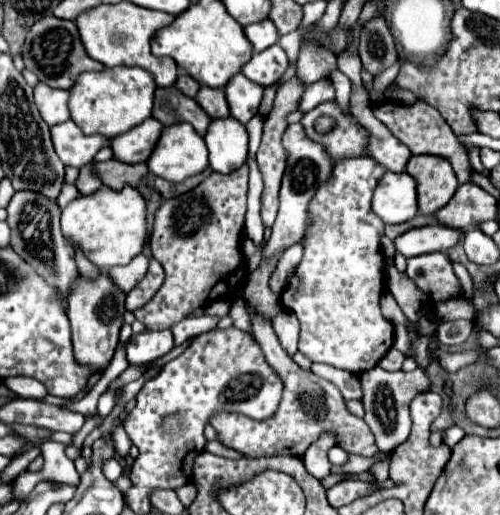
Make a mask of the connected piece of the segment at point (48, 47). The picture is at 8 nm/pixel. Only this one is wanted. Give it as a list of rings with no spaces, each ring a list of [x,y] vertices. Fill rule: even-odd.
[[[44,16],[40,18],[28,32],[28,38],[22,46],[22,58],[26,68],[30,68],[40,82],[46,82],[52,88],[64,88],[70,90],[78,78],[78,74],[88,72],[88,70],[104,70],[106,66],[92,60],[80,40],[76,22],[70,20],[60,20],[54,16]]]

